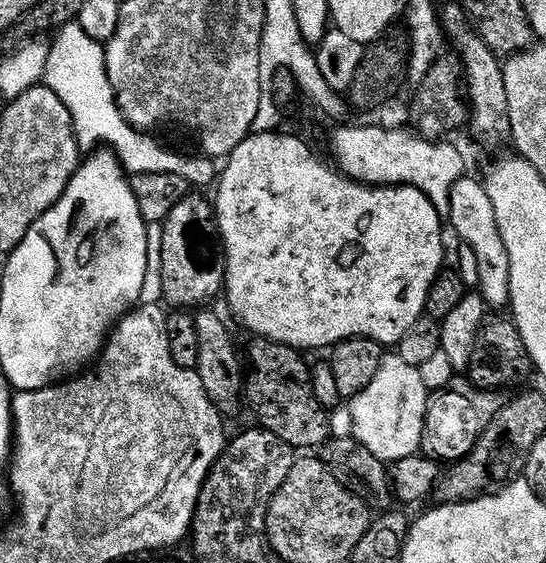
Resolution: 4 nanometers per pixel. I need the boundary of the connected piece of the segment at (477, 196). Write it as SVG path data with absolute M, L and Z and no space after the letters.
M463 176L453 184L449 196L449 212L447 217L452 220L452 226L461 243L473 249L478 260L479 293L489 307L509 305L510 292L510 260L504 247L502 236L499 235L498 224L495 223L494 207L487 195L483 181L475 182L470 176Z

